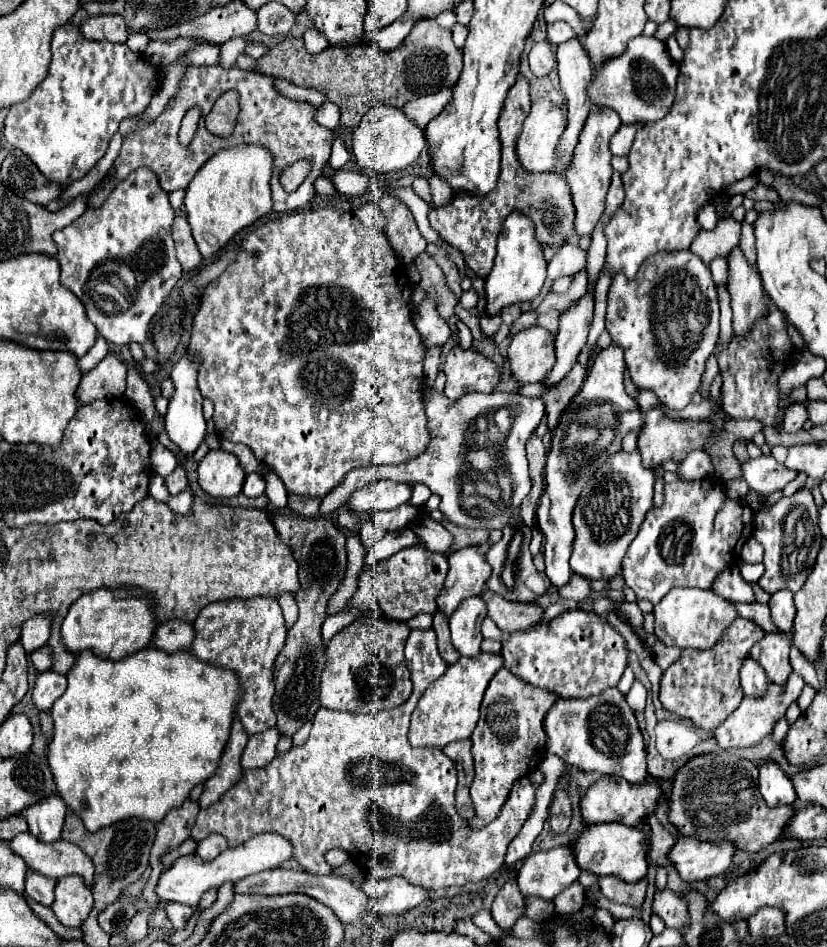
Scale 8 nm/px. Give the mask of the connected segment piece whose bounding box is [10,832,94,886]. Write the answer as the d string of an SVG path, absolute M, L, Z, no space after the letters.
M28 832L18 834L10 840L10 850L24 858L24 862L34 868L36 872L42 872L48 878L60 880L64 876L84 876L88 886L92 886L94 868L88 856L76 848L76 844L58 840L52 844L44 844L36 838L32 838Z

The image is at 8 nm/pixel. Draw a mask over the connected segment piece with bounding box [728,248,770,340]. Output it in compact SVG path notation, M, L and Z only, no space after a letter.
M734 248L728 258L728 268L732 272L732 280L728 282L728 290L732 296L732 326L734 326L734 336L740 340L748 330L754 328L756 320L768 312L768 302L770 298L766 296L760 276L756 268L748 266L744 260L740 248Z

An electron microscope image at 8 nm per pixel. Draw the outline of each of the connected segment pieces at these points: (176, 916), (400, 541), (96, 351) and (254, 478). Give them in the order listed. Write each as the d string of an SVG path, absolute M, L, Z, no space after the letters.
M166 902L166 912L168 912L168 918L172 922L174 928L184 928L186 926L186 920L192 916L192 908L188 908L186 904L176 904L176 902Z
M404 528L404 530L400 530L400 532L386 534L386 536L372 548L372 552L368 552L366 562L364 562L364 568L372 566L372 564L376 564L376 562L380 562L380 560L384 560L384 558L390 558L392 554L400 552L402 548L418 546L418 544L422 544L422 542L420 542L420 538L414 534L414 530L410 530L410 528Z
M100 336L100 338L96 340L96 344L86 352L86 356L82 356L82 358L78 360L82 372L88 372L88 368L94 368L106 354L108 354L108 342Z
M248 474L246 482L242 486L242 494L246 498L258 498L264 492L264 488L266 488L266 484L264 484L264 478L260 474Z

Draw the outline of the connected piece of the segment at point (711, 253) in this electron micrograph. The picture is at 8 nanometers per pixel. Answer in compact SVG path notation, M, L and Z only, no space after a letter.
M732 218L720 220L716 230L712 230L712 232L700 230L700 234L692 242L690 250L694 254L698 254L706 264L710 264L714 258L726 256L738 244L740 232L742 232L742 224L734 222Z

